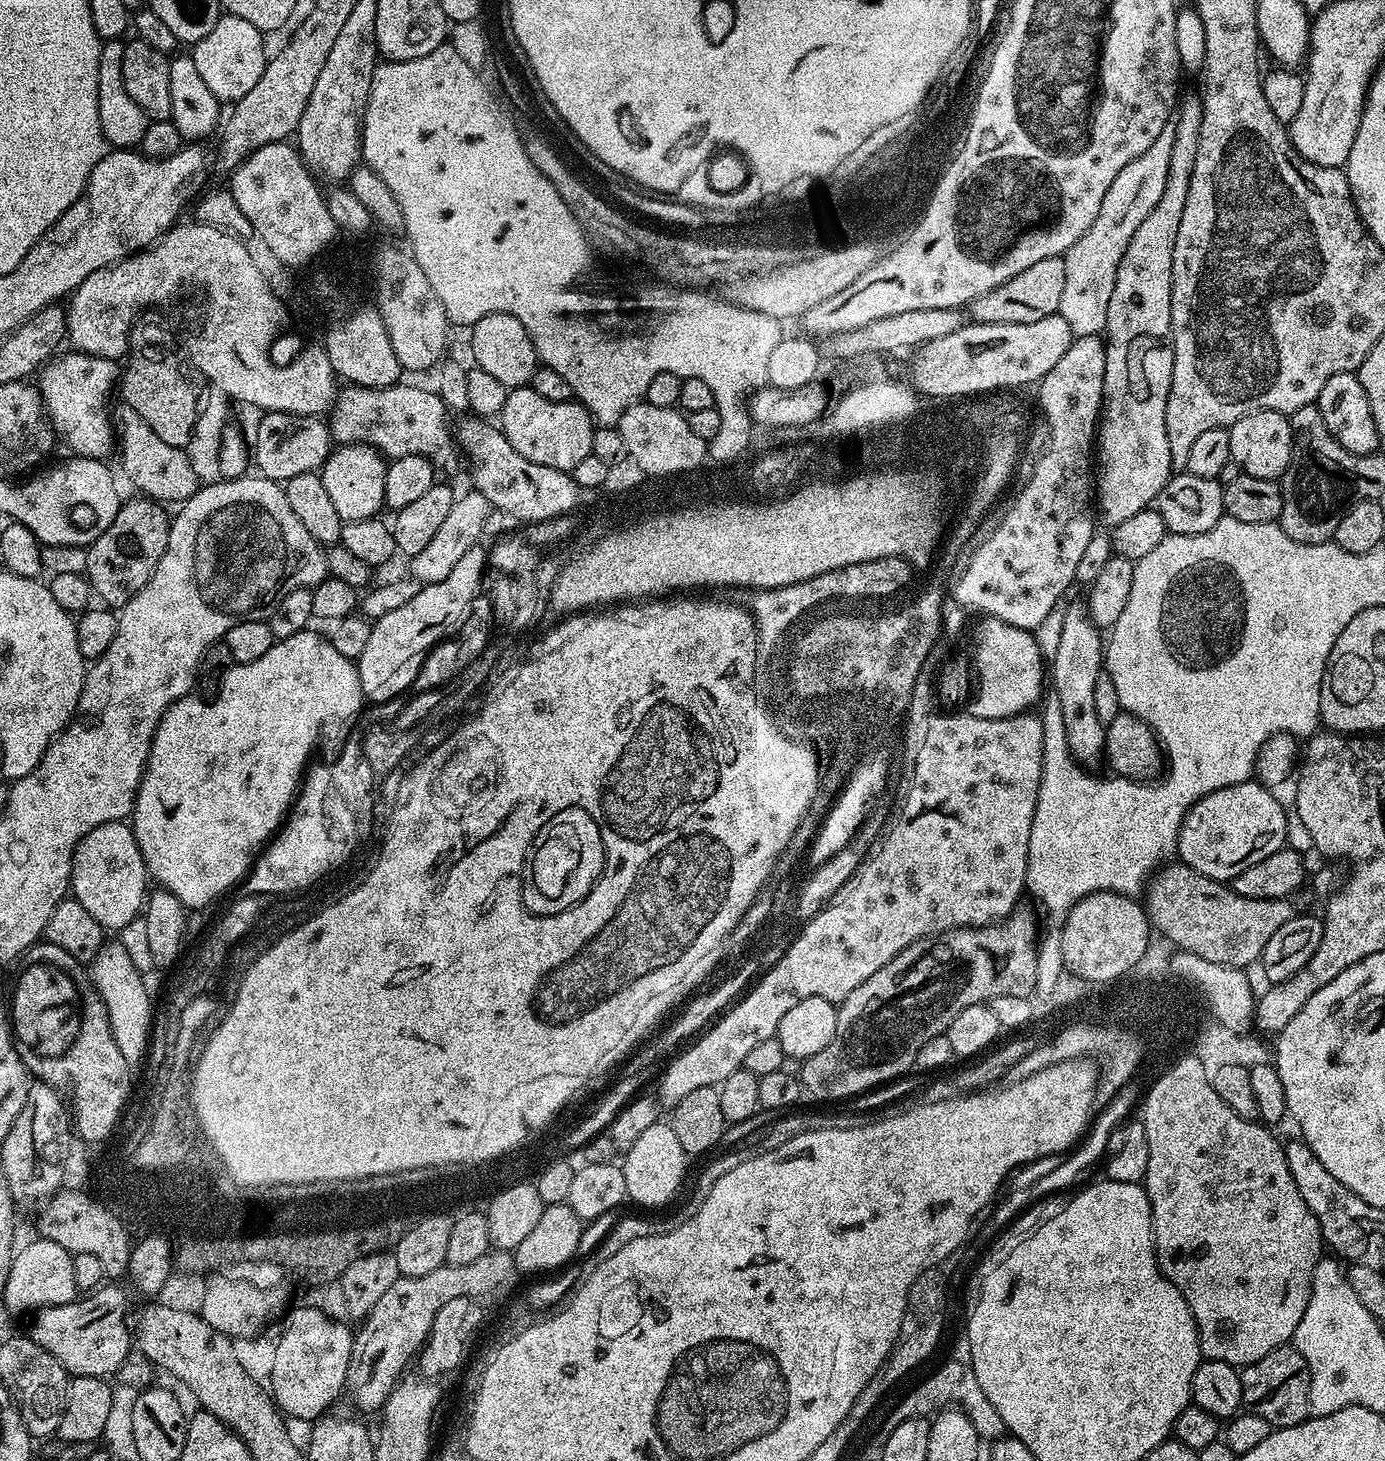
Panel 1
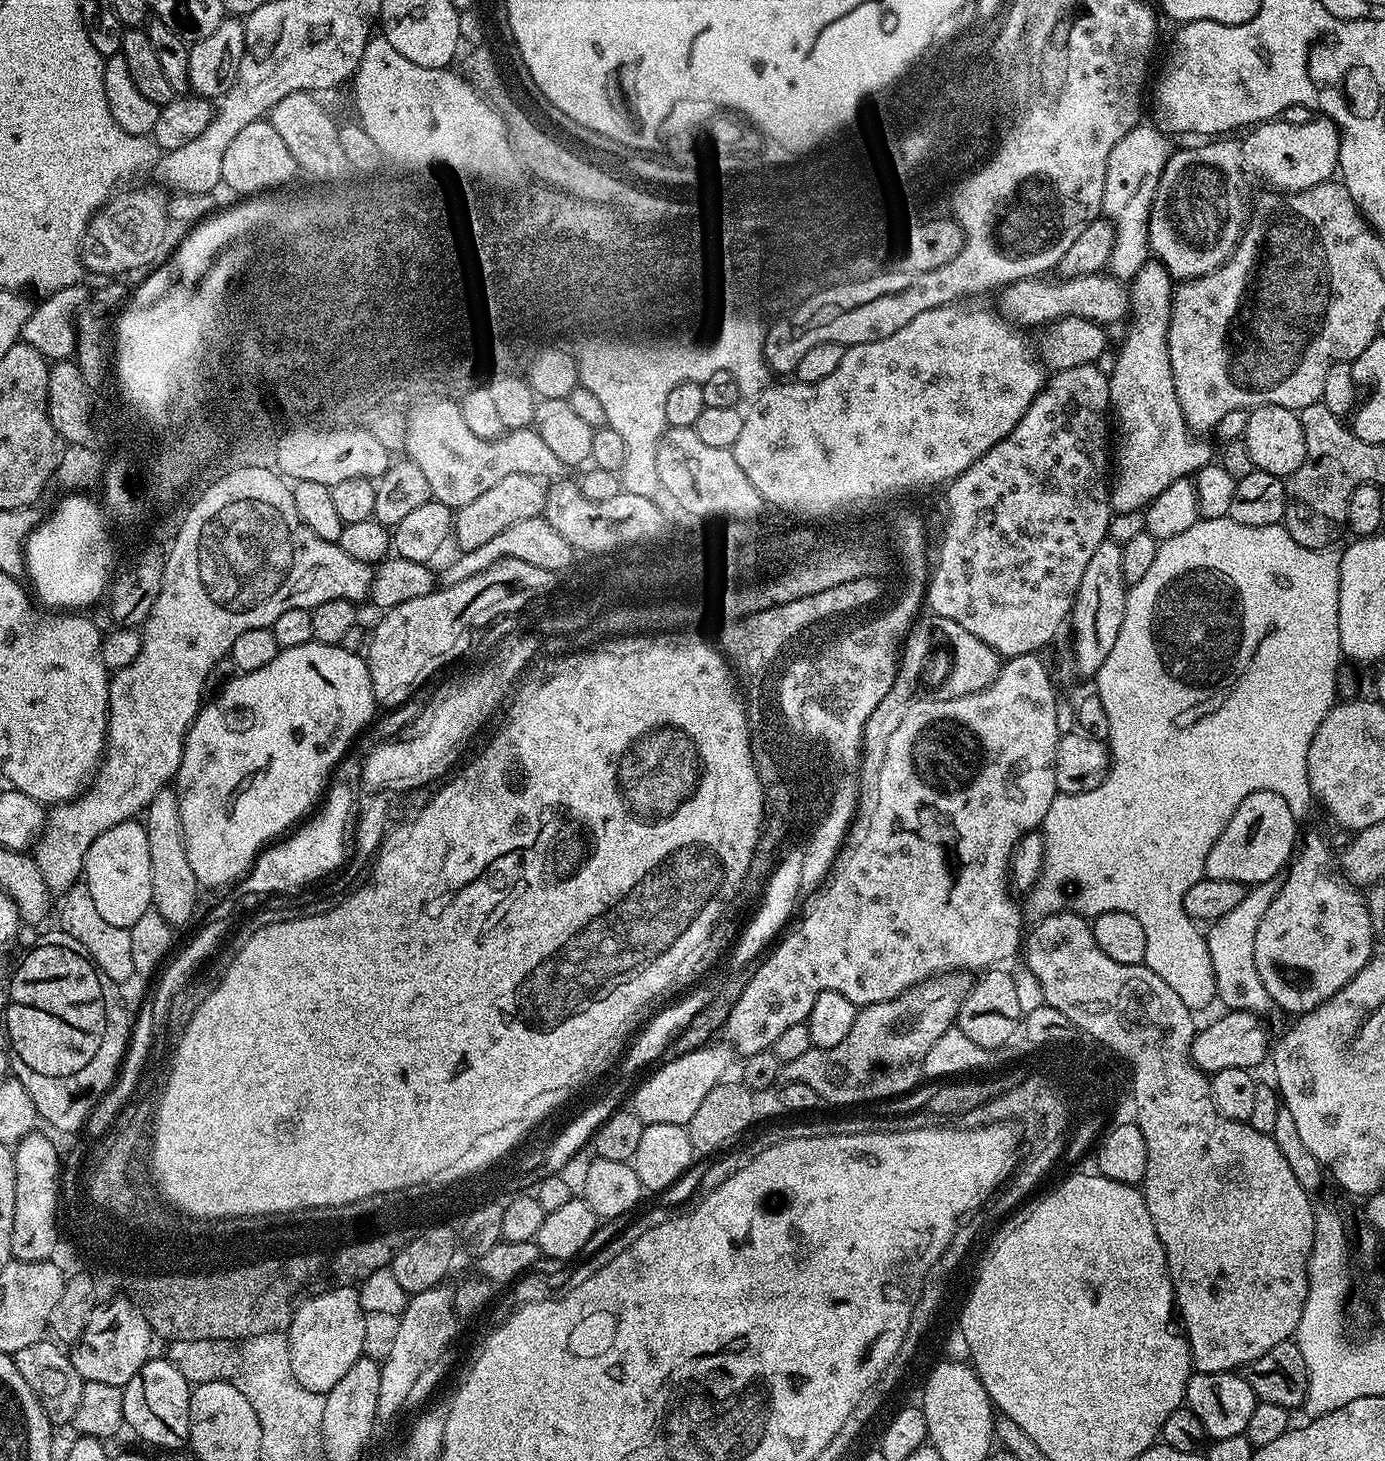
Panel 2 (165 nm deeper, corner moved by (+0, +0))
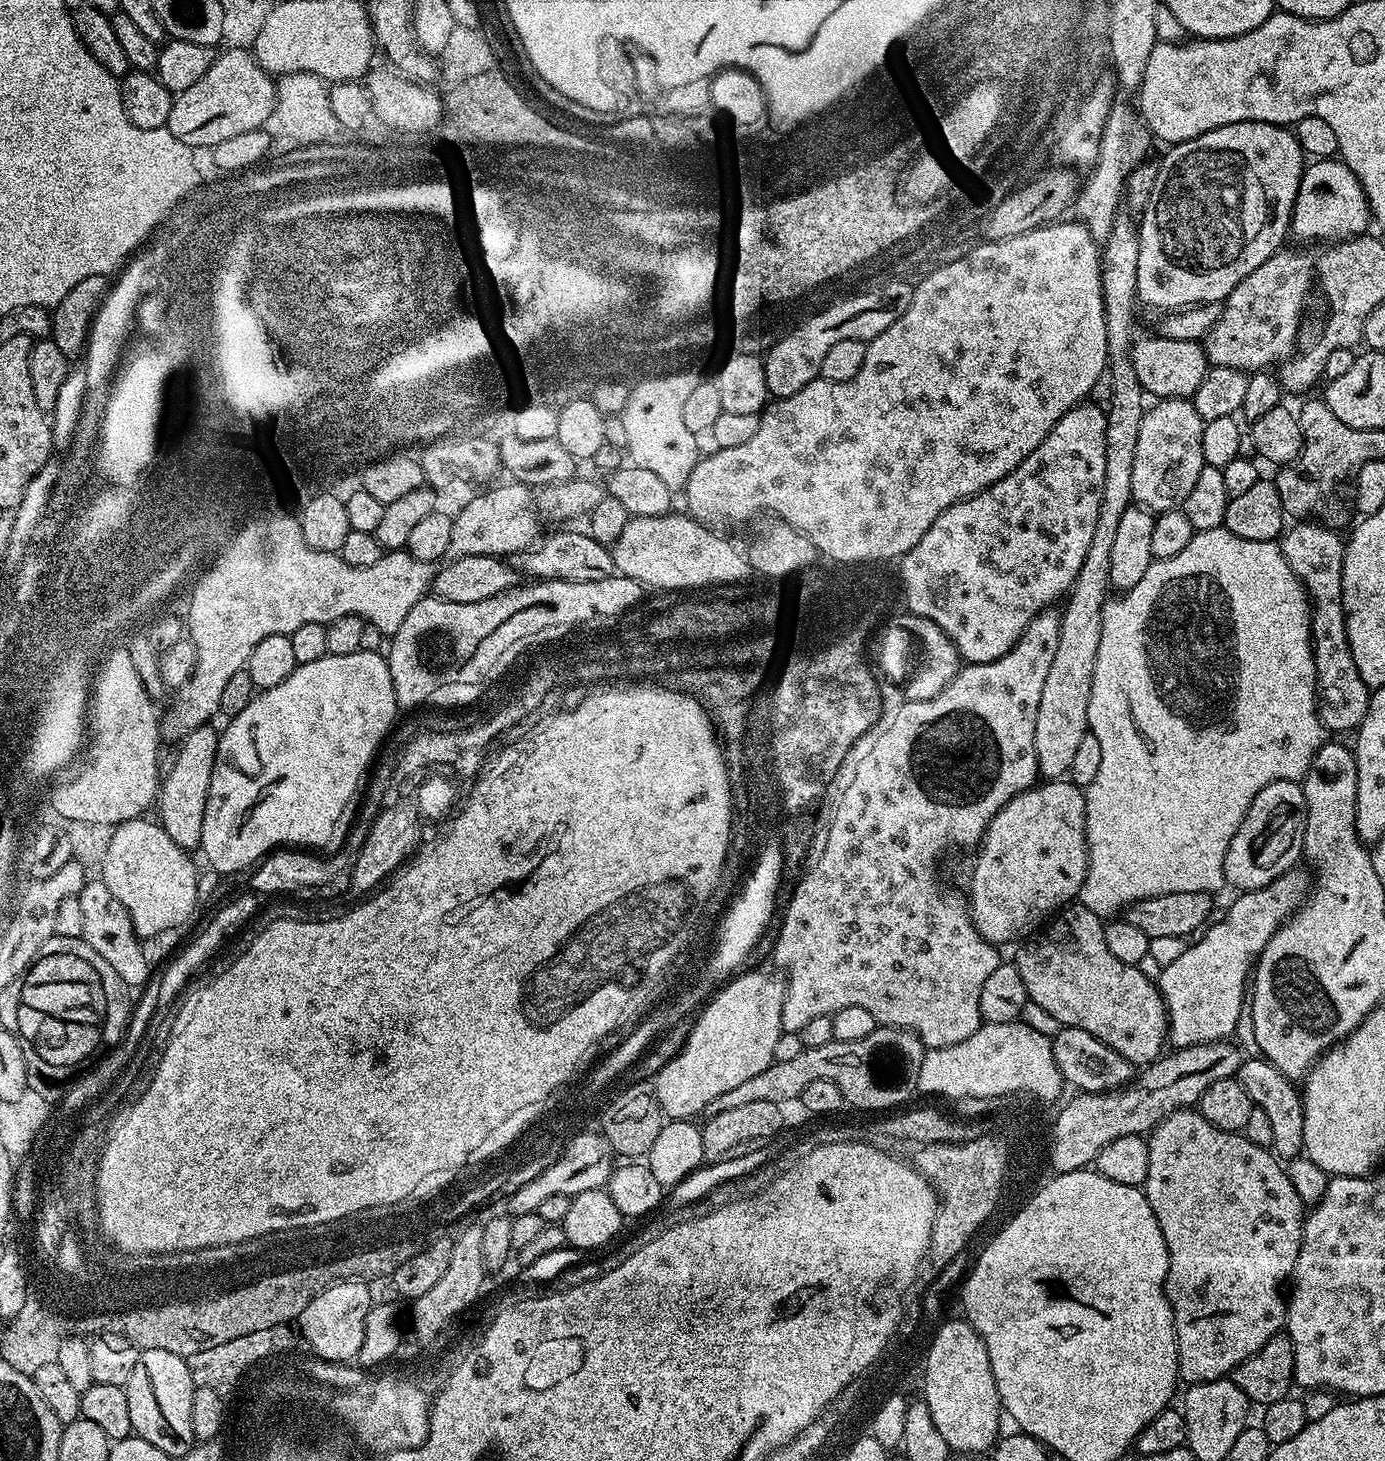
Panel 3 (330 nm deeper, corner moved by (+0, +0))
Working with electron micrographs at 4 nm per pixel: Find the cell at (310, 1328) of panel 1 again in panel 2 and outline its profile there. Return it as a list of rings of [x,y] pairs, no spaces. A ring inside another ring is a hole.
[[[352,1286],[312,1296],[296,1309],[286,1335],[294,1378],[306,1390],[326,1394],[338,1386],[342,1374],[346,1374],[346,1370],[365,1355],[364,1319],[366,1313],[360,1304],[359,1291]]]

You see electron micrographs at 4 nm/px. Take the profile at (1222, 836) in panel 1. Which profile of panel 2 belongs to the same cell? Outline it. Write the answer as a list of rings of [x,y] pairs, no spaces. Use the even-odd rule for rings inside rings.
[[[1273,792],[1250,794],[1250,798],[1242,801],[1238,810],[1234,810],[1234,814],[1230,818],[1230,822],[1226,822],[1218,842],[1214,842],[1210,854],[1206,854],[1204,875],[1210,878],[1226,878],[1230,882],[1238,882],[1245,886],[1255,885],[1268,878],[1273,878],[1274,874],[1289,867],[1294,851],[1297,849],[1296,820],[1298,820],[1297,813],[1292,812],[1290,806],[1286,806],[1286,798]]]

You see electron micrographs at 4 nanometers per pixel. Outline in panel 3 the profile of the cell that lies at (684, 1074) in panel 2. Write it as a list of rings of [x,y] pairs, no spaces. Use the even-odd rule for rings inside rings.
[[[741,971],[735,978],[728,980],[703,1005],[700,1013],[704,1013],[698,1018],[695,1017],[692,1032],[682,1051],[667,1066],[655,1073],[656,1097],[665,1117],[674,1120],[692,1120],[699,1112],[703,1113],[710,1106],[710,1102],[718,1098],[718,1094],[726,1094],[726,1090],[746,1082],[746,1078],[754,1078],[754,1074],[762,1074],[766,1066],[774,1063],[774,1046],[782,1031],[780,1022],[785,981],[779,975],[771,976],[768,972],[748,971]]]

